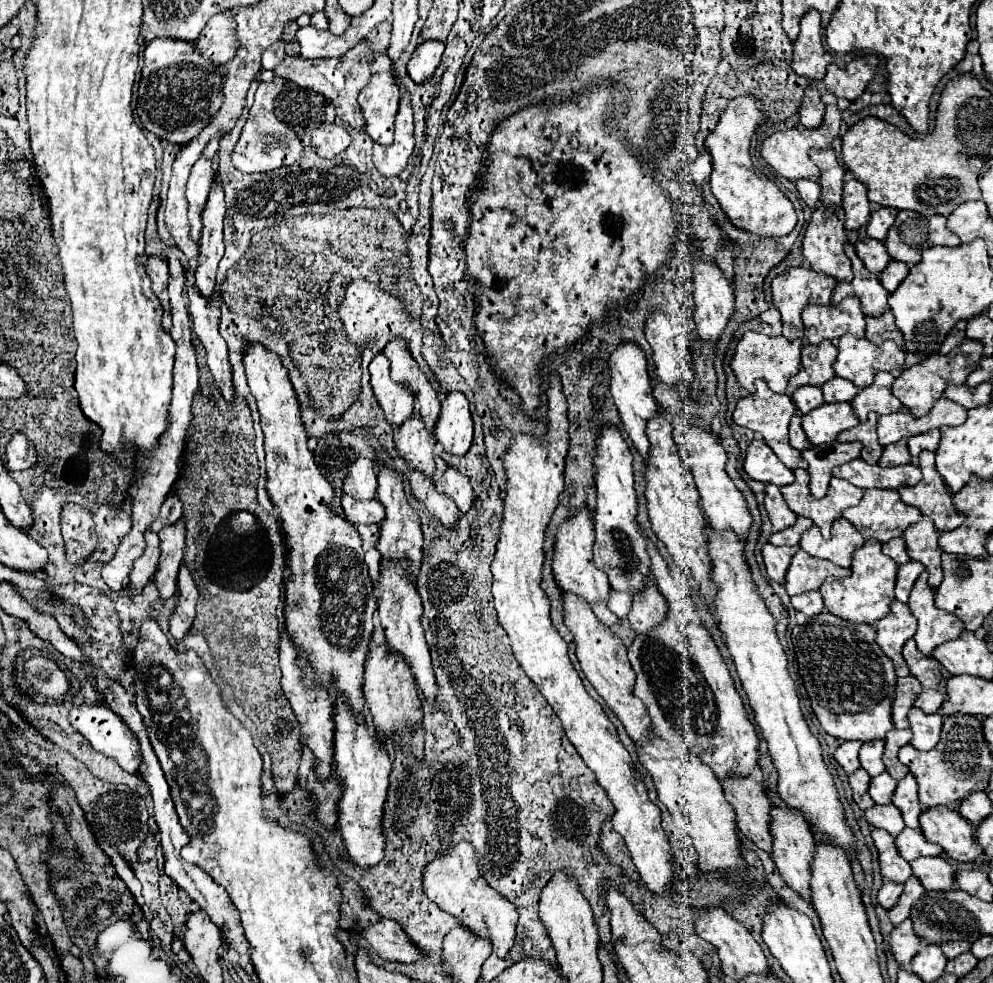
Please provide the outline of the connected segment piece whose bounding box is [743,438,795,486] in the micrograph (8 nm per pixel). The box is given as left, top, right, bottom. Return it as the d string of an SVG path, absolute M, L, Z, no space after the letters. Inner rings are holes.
M755 438L749 444L743 470L751 480L775 486L785 486L795 480L793 472L787 466L783 466L783 462L773 454L773 450L761 438Z

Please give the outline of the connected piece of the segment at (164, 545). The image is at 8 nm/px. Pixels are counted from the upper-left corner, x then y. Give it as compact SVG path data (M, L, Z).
M179 520L173 526L161 530L161 558L155 570L155 586L161 598L171 598L177 592L177 572L185 550L185 524Z

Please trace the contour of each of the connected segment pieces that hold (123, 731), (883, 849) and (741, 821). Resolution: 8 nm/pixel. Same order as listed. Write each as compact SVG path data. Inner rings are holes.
M81 704L81 706L73 706L73 708L69 710L69 724L71 724L79 734L83 734L83 738L87 738L89 744L91 744L97 752L115 758L115 760L119 762L119 766L125 768L127 772L139 774L141 756L139 756L137 738L135 738L135 734L131 732L131 728L129 728L115 712L111 712L107 706L103 706L103 704Z
M871 830L871 838L873 838L873 844L879 852L881 876L891 882L905 884L907 878L911 876L911 866L909 866L909 862L905 862L899 856L899 852L893 844L893 836L887 834L885 830Z
M729 776L719 780L723 786L725 800L735 810L737 828L759 848L771 852L771 834L769 834L769 808L771 802L763 792L759 778L755 776Z

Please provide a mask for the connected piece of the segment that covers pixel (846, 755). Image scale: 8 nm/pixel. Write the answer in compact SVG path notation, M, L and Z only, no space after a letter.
M841 742L839 748L833 754L835 762L847 774L851 774L851 772L855 772L859 768L859 748L861 748L861 742Z

